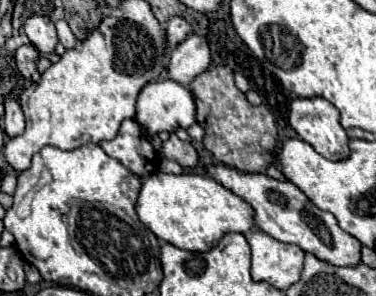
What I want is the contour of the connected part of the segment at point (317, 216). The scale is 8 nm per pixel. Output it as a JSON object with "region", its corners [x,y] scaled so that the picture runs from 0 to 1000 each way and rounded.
{"region":[[[548,554],[543,581],[553,595],[564,595],[596,635],[622,649],[628,662],[638,662],[649,682],[660,682],[676,709],[681,764],[697,784],[707,784],[713,797],[723,797],[745,818],[787,824],[809,851],[830,851],[851,878],[867,878],[878,892],[931,899],[957,878],[957,818],[941,797],[931,797],[926,784],[910,784],[910,770],[888,743],[888,730],[878,730],[878,716],[846,709],[819,676],[819,662],[809,649],[798,649],[777,615],[729,608],[691,581],[638,581],[601,554]]]}

